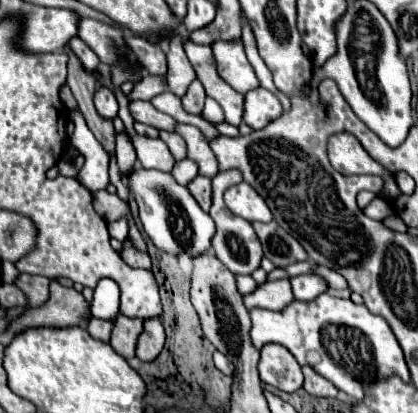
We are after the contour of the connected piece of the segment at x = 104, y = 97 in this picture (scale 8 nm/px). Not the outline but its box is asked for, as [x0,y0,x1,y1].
[95,88,119,120]

